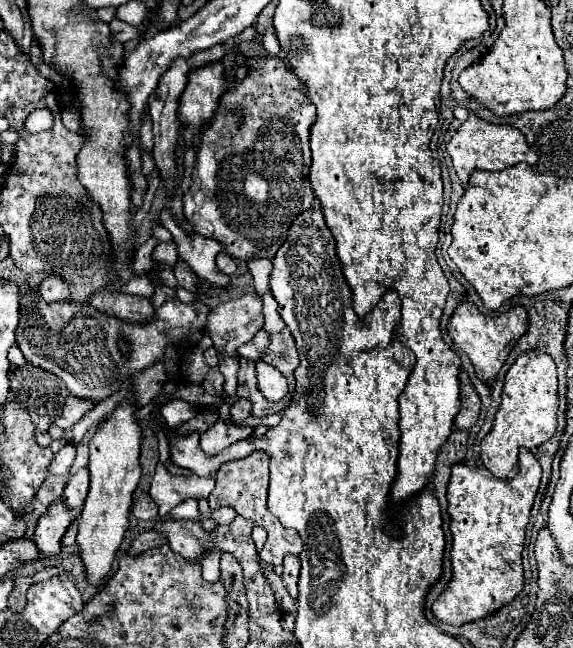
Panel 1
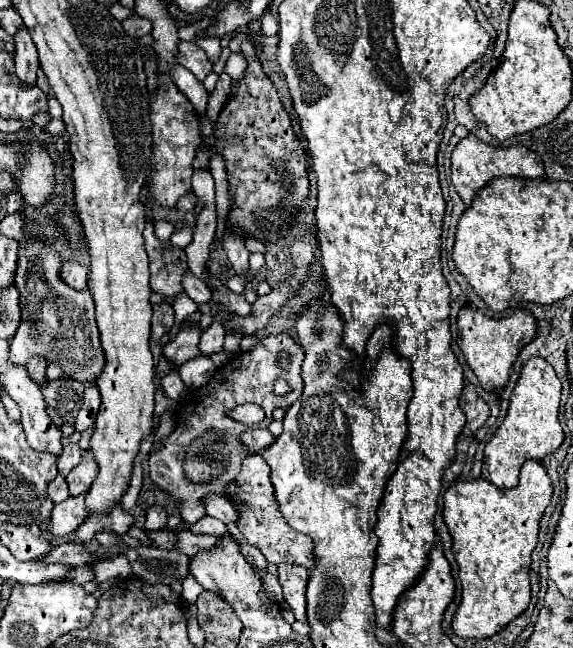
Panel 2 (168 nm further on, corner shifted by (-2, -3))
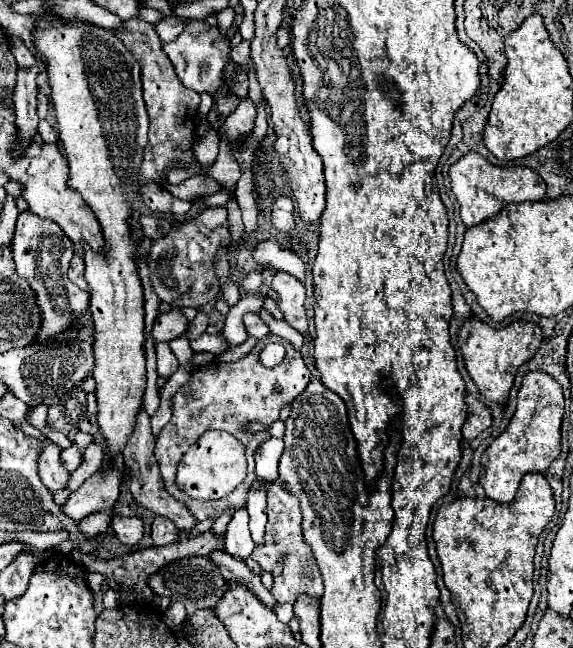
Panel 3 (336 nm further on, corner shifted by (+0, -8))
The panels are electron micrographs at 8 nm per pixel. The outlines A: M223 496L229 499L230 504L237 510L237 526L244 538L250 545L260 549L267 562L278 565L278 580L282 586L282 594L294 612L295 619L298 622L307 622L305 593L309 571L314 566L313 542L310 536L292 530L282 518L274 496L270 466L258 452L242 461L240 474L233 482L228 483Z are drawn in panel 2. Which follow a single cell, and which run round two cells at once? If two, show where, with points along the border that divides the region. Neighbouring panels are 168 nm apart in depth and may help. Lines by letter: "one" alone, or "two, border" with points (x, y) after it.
A: two, border (278, 565), (282, 562), (294, 563), (302, 565), (308, 571)

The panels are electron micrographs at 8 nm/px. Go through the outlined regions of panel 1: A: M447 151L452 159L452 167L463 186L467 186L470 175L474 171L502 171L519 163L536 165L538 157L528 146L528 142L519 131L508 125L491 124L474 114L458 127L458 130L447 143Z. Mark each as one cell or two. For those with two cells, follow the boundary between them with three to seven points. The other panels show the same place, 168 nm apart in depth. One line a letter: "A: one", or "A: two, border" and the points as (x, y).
A: one

